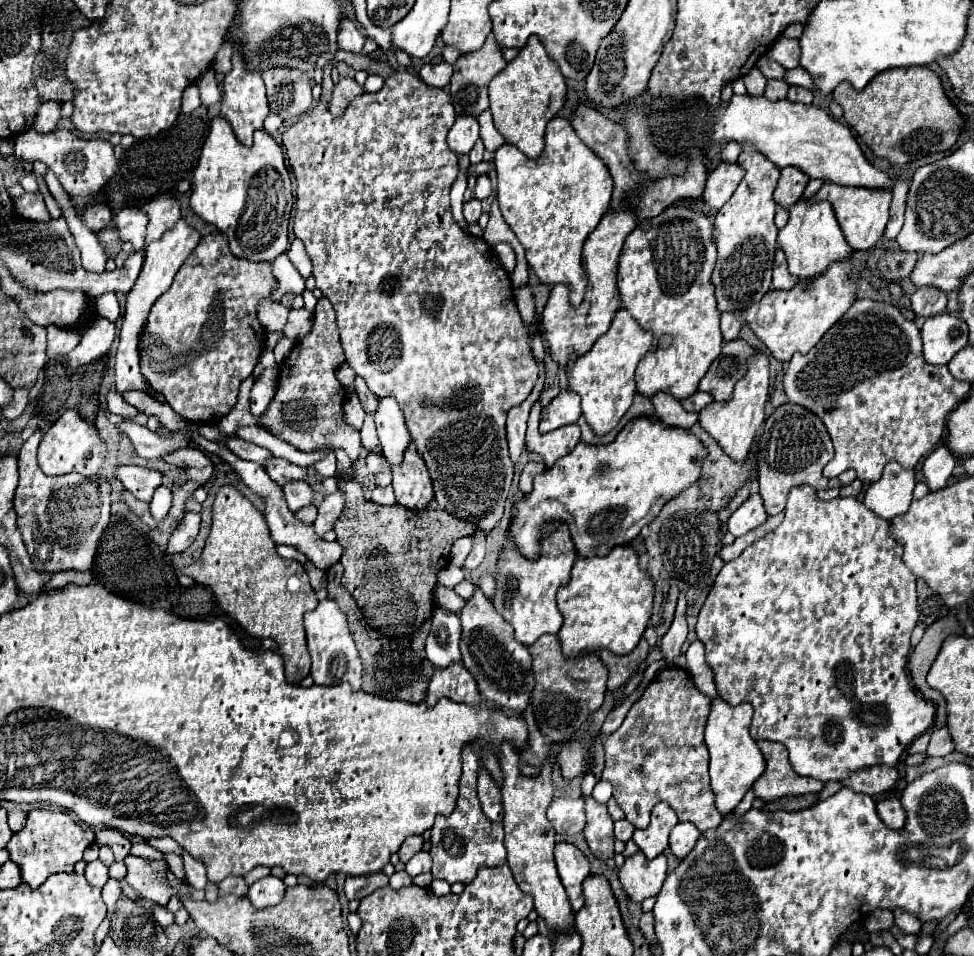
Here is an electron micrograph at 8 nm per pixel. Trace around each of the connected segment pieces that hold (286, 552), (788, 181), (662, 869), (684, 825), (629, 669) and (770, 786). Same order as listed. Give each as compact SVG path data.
M277 546L277 550L279 550L279 556L283 556L283 558L291 558L291 560L297 560L302 565L304 565L308 558L302 552L299 552L297 548L293 548L293 546Z
M795 166L783 168L779 184L775 188L775 202L783 208L791 208L805 192L805 186L809 184L809 176L801 172Z
M635 852L625 858L625 864L619 868L619 880L625 894L633 902L643 902L649 896L657 896L667 878L667 858L659 854L653 860L647 860L643 852Z
M679 822L675 828L673 828L673 834L669 838L669 850L673 846L673 856L675 858L685 858L697 844L701 832L695 828L695 824L689 824L689 822Z
M641 638L639 646L625 654L625 656L615 656L607 650L601 650L599 652L599 658L603 660L603 664L609 668L609 680L607 680L607 690L615 690L619 688L627 678L631 678L645 662L649 654L649 644L645 638Z
M761 740L757 744L765 756L767 768L761 774L761 778L753 784L755 798L763 802L771 802L771 800L779 800L785 796L815 794L823 790L825 786L823 782L795 774L795 770L789 764L787 750L783 748L783 744L767 742L767 740Z

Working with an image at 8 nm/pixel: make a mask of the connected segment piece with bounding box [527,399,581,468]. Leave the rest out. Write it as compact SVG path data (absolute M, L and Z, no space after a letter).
M538 399L531 409L527 422L527 448L531 452L537 452L545 460L545 466L551 468L557 458L569 454L581 442L581 430L577 424L569 424L569 426L553 430L553 432L539 434L540 412L541 403Z

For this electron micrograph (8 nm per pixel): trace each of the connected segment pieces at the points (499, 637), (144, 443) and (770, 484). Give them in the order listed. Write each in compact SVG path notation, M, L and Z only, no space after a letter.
M475 590L475 596L461 610L461 654L463 666L473 674L481 696L501 708L509 708L513 712L523 712L529 704L533 684L531 672L531 654L527 646L519 644L513 638L513 628L505 618L495 612L491 600L483 594L483 590Z
M125 420L119 422L117 428L119 428L119 432L123 432L131 438L137 454L143 458L159 458L167 452L185 448L191 444L191 438L183 432L169 432L167 436L161 436L157 432L151 432L147 426L139 426L139 424L125 422Z
M783 404L763 424L763 436L759 440L759 494L763 498L767 514L775 516L783 512L787 494L793 486L809 484L815 490L831 486L829 478L823 478L825 464L833 458L833 444L823 422L803 406Z

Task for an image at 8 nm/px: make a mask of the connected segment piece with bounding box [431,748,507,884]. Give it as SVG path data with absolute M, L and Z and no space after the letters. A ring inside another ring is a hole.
M463 748L463 776L459 784L459 800L451 816L437 816L431 830L431 856L433 856L433 878L441 878L449 884L461 882L469 884L479 866L499 866L505 862L505 844L503 844L503 824L491 822L479 804L477 798L477 752L475 748Z

